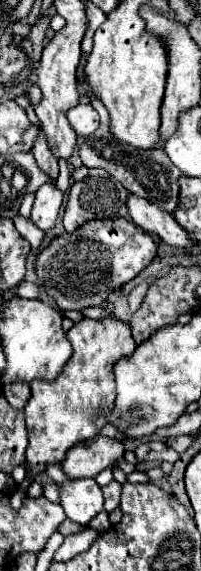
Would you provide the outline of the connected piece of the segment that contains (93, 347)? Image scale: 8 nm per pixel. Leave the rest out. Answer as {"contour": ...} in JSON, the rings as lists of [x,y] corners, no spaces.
{"contour":[[[105,315],[101,319],[83,317],[67,331],[67,339],[73,345],[73,357],[65,365],[63,373],[55,381],[33,381],[31,399],[23,409],[29,445],[25,457],[27,477],[19,485],[21,489],[27,489],[27,479],[45,471],[47,463],[61,463],[69,447],[87,441],[101,431],[107,423],[105,413],[111,411],[115,401],[113,363],[135,351],[129,323],[113,315]]]}

